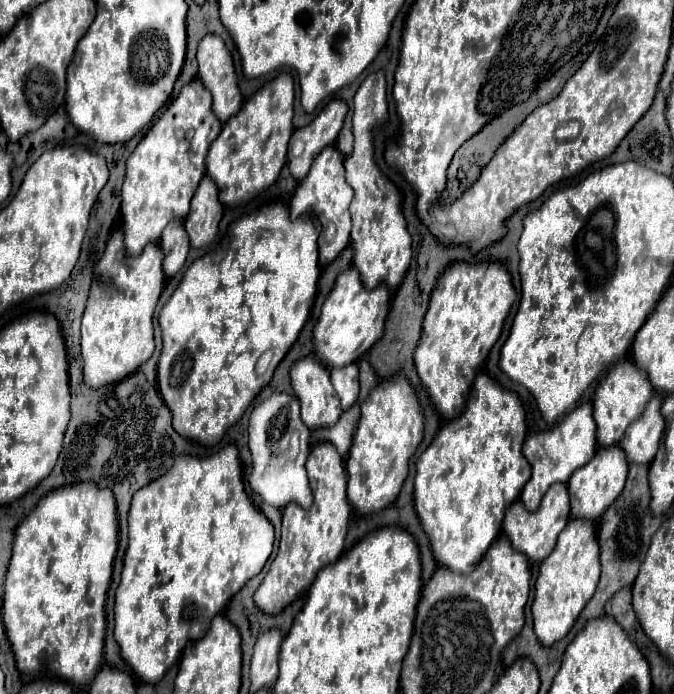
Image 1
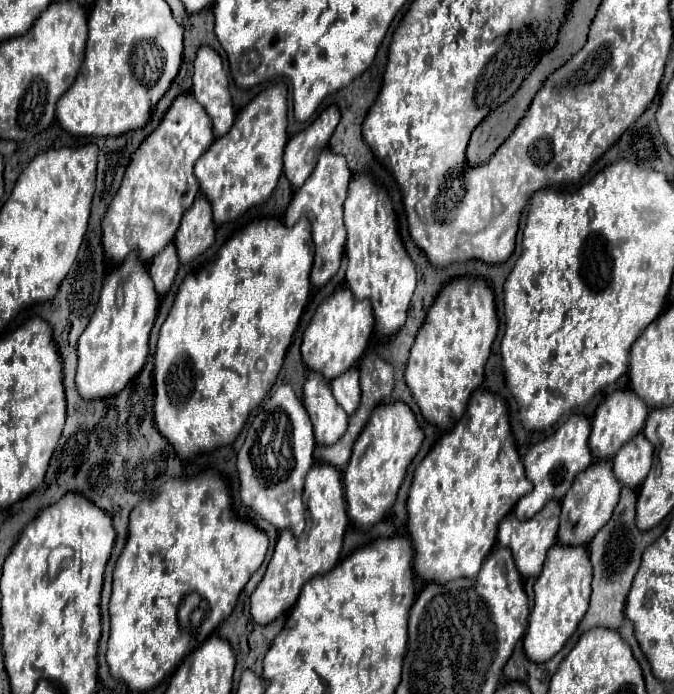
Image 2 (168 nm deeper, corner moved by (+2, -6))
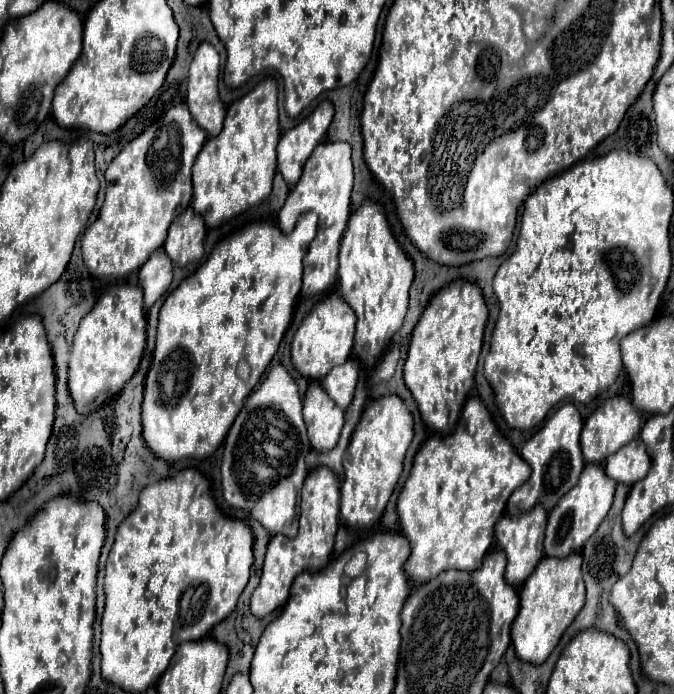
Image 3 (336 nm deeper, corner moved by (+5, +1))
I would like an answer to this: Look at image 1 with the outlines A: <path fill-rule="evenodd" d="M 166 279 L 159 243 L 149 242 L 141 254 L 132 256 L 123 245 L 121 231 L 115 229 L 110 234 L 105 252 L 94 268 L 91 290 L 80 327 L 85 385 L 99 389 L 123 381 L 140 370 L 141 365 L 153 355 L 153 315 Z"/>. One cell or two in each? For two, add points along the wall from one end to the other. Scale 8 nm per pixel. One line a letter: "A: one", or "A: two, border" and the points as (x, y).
A: one

